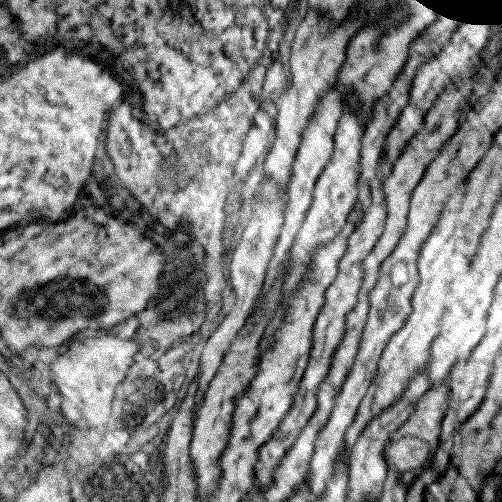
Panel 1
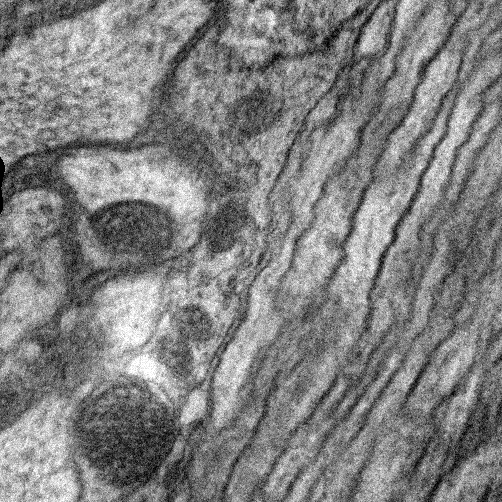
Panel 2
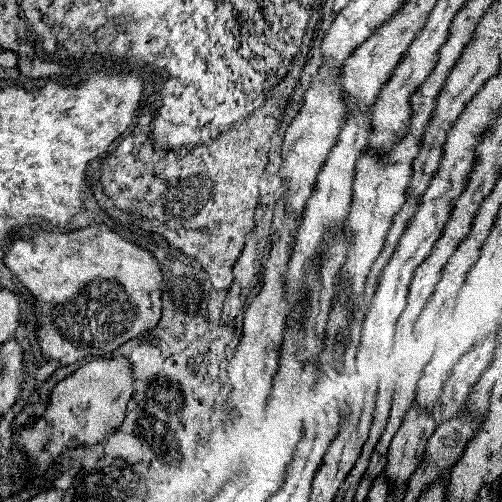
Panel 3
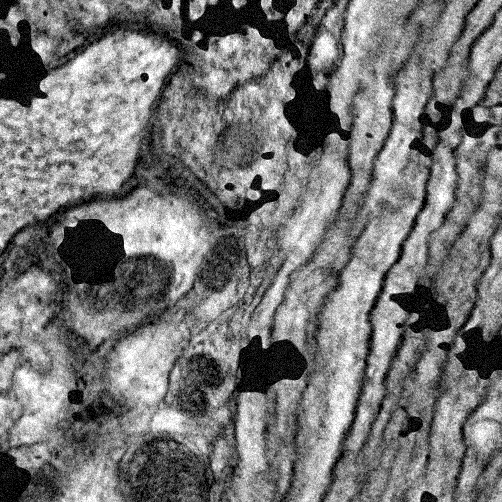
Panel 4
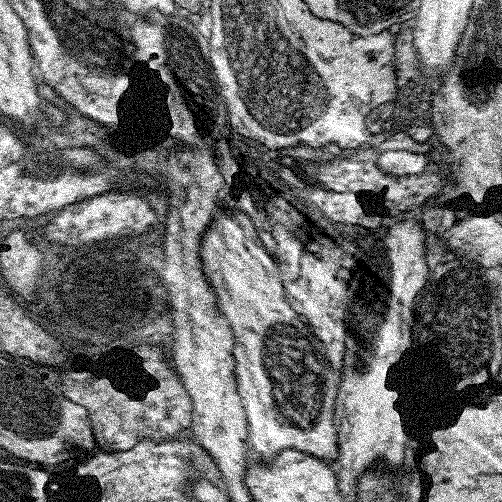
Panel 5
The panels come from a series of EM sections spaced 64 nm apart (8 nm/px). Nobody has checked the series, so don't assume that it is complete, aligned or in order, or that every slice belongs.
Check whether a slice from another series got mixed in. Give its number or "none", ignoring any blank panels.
5

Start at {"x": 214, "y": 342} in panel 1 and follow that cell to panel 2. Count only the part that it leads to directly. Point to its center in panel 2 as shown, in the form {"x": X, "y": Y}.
{"x": 331, "y": 146}

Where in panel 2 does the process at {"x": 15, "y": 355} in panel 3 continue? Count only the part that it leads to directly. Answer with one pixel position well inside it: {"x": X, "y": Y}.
{"x": 24, "y": 306}

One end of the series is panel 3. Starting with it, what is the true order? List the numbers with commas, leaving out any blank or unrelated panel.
3, 2, 4, 1

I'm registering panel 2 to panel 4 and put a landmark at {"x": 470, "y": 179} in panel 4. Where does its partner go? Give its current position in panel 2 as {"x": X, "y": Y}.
{"x": 464, "y": 181}

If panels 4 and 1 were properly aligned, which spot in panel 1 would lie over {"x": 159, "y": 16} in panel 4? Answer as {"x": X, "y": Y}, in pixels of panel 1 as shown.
{"x": 99, "y": 46}

